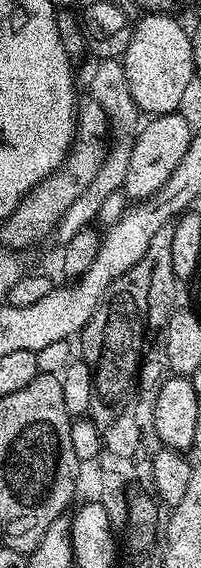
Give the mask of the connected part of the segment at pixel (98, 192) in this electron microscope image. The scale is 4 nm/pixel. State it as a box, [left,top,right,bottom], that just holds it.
[57,57,141,243]

